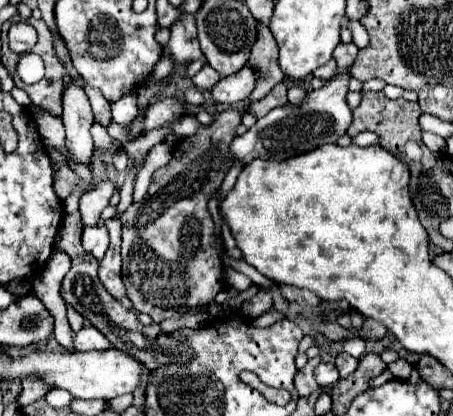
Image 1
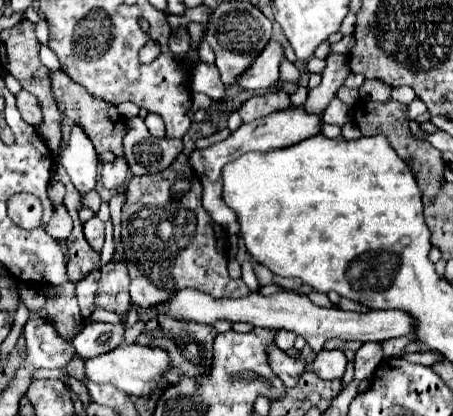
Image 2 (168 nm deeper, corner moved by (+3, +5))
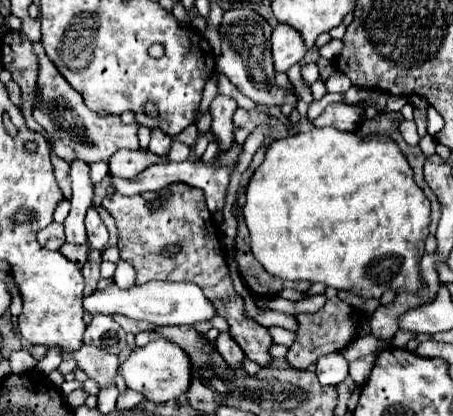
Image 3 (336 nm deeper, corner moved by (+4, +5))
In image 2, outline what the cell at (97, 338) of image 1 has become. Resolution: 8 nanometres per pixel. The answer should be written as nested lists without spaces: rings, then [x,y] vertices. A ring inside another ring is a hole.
[[[88,323],[72,341],[80,357],[94,357],[116,349],[124,341],[124,327],[110,323]]]

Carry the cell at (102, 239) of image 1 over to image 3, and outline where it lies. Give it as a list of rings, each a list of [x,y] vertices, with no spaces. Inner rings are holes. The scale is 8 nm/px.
[[[91,207],[91,209],[87,211],[85,227],[87,227],[87,237],[89,237],[89,247],[93,247],[93,249],[103,249],[103,247],[107,247],[109,233],[107,233],[107,227],[103,225],[103,221],[99,219],[99,213],[97,213],[95,207]]]

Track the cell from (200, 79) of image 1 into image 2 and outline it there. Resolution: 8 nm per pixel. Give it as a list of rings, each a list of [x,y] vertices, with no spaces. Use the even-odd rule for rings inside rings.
[[[198,63],[190,75],[190,89],[196,93],[208,95],[212,101],[224,101],[226,99],[224,83],[220,81],[220,73],[218,73],[216,65]]]

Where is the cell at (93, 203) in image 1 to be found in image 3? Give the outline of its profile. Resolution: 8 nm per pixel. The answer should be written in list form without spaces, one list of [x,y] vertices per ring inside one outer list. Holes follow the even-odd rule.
[[[121,149],[111,157],[109,171],[115,173],[117,177],[131,179],[131,177],[139,175],[141,171],[145,171],[147,167],[157,165],[157,163],[169,163],[169,157],[161,157],[151,151],[141,151],[141,149],[137,149],[137,151]]]

